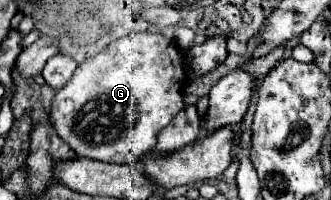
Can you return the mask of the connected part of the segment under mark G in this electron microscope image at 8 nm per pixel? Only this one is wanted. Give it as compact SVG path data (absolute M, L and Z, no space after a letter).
M138 32L110 42L102 52L84 60L70 82L54 96L50 118L56 132L76 150L78 156L112 164L136 164L136 160L156 146L160 130L166 128L184 108L182 88L188 78L184 58L186 56L170 34Z

